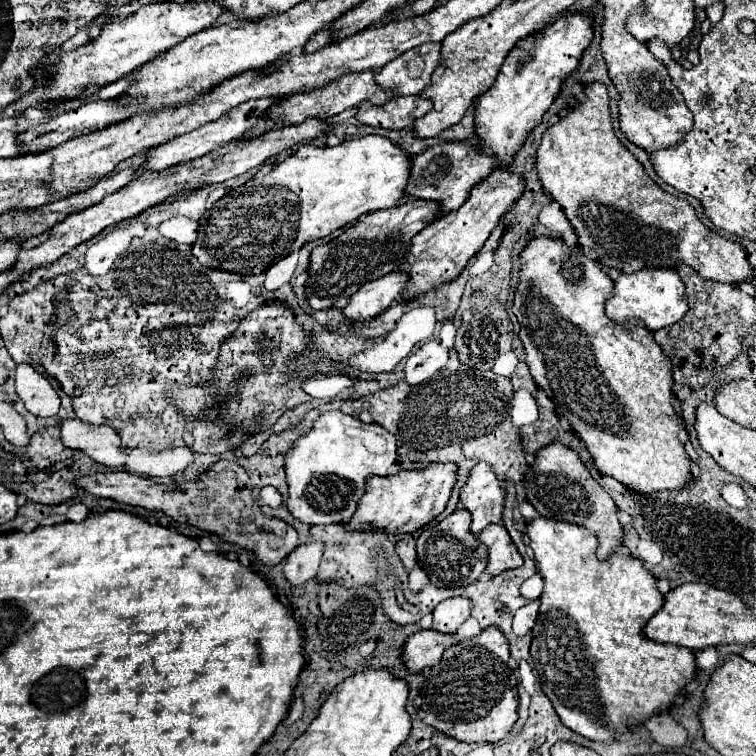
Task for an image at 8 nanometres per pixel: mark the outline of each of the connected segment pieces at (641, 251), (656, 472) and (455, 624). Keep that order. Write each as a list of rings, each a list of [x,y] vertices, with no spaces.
[[[589,84],[585,86],[585,94],[585,102],[573,106],[573,110],[561,116],[561,120],[543,134],[543,142],[537,150],[539,180],[543,188],[551,194],[551,198],[563,206],[563,212],[567,214],[571,226],[579,236],[579,244],[593,250],[603,266],[617,268],[625,274],[643,268],[677,268],[679,264],[687,264],[703,280],[709,282],[723,282],[733,286],[751,282],[753,266],[747,260],[745,248],[739,242],[721,238],[717,232],[705,228],[687,200],[663,192],[649,178],[637,158],[615,136],[609,110],[609,92],[605,84]]]
[[[535,238],[527,244],[527,248],[521,252],[521,282],[517,286],[517,292],[515,292],[515,300],[513,300],[513,312],[521,324],[521,330],[519,330],[519,338],[521,338],[521,344],[525,348],[525,354],[527,354],[527,364],[529,364],[529,370],[531,370],[531,376],[533,380],[537,382],[539,388],[543,388],[549,396],[549,400],[553,400],[555,404],[555,412],[559,416],[563,416],[573,432],[583,440],[583,444],[587,446],[589,454],[593,456],[597,468],[615,478],[617,482],[625,484],[627,488],[631,490],[637,490],[639,494],[655,494],[655,492],[661,492],[661,490],[681,490],[681,488],[689,488],[691,482],[693,482],[693,474],[691,474],[691,460],[687,456],[687,450],[685,450],[685,444],[679,440],[679,432],[683,432],[683,424],[681,424],[681,418],[679,418],[679,412],[675,410],[673,406],[673,400],[675,400],[675,394],[673,394],[673,376],[671,376],[671,358],[661,350],[661,346],[653,340],[653,332],[647,332],[647,328],[639,328],[639,324],[635,324],[635,328],[619,328],[619,324],[611,322],[607,316],[605,316],[605,302],[611,298],[613,294],[613,282],[611,278],[599,268],[599,264],[591,258],[587,258],[583,254],[581,248],[569,248],[563,240],[559,238]]]
[[[455,596],[455,598],[447,598],[441,604],[437,604],[437,608],[433,610],[433,630],[439,632],[457,632],[457,628],[471,616],[473,604],[467,598]]]

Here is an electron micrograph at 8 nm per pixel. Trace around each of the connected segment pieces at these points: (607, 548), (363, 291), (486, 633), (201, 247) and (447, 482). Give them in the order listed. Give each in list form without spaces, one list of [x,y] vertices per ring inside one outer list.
[[[559,442],[539,450],[535,464],[525,474],[525,486],[527,486],[527,500],[535,506],[535,510],[541,516],[571,522],[595,532],[599,540],[597,548],[599,560],[607,560],[617,550],[617,546],[621,546],[623,526],[617,518],[617,506],[611,500],[611,496],[601,488],[601,484],[595,482],[595,478],[591,476],[591,472],[581,462],[575,450]]]
[[[391,272],[379,280],[371,280],[359,288],[357,294],[351,296],[351,302],[345,306],[345,316],[351,322],[359,322],[369,316],[377,316],[385,312],[391,304],[401,300],[401,292],[409,284],[407,272]]]
[[[489,626],[479,636],[471,638],[471,640],[461,640],[459,644],[445,650],[441,662],[431,666],[429,678],[421,686],[423,722],[451,738],[457,738],[457,740],[469,742],[469,744],[471,742],[497,742],[497,740],[505,738],[507,732],[517,722],[517,708],[519,708],[517,678],[509,664],[511,664],[509,662],[509,642],[497,626]]]
[[[379,134],[347,140],[337,146],[299,146],[295,154],[273,166],[269,174],[253,178],[241,186],[233,186],[229,194],[205,210],[199,220],[199,238],[193,244],[193,254],[203,266],[209,268],[243,274],[265,272],[271,264],[279,262],[283,256],[291,254],[303,244],[323,238],[337,228],[355,222],[363,214],[397,206],[405,196],[411,160],[413,158],[399,144]]]
[[[433,462],[421,470],[399,470],[393,476],[369,476],[357,512],[345,526],[363,532],[371,528],[383,528],[393,536],[411,534],[445,510],[445,504],[449,502],[457,482],[457,470],[457,464]]]

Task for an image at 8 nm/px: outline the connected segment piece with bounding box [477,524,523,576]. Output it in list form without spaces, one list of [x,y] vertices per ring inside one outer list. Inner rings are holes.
[[[489,524],[481,534],[477,534],[477,538],[489,548],[489,574],[495,576],[503,570],[523,566],[523,558],[503,524]]]

